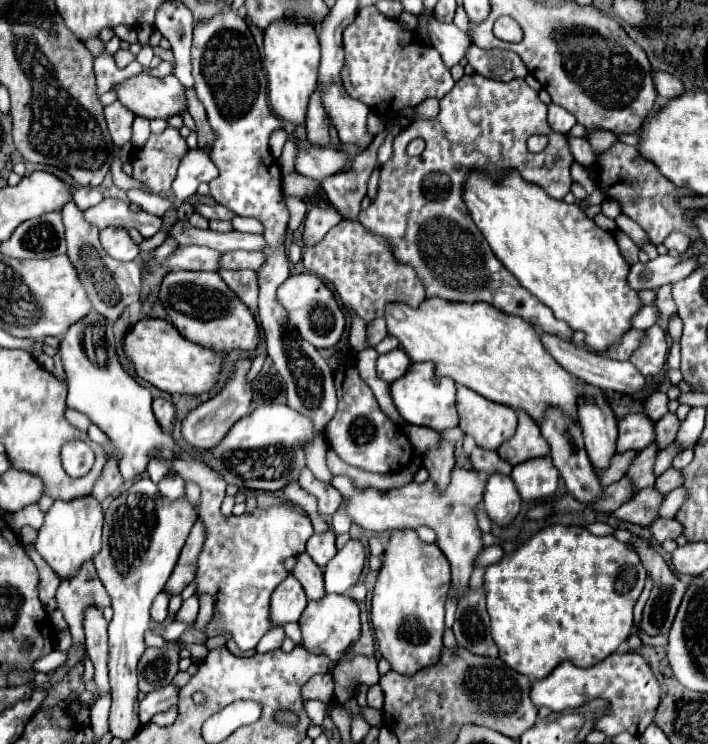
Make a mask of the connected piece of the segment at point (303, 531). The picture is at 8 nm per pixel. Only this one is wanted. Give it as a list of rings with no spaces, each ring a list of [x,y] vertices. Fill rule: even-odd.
[[[176,459],[176,463],[152,463],[148,465],[146,475],[158,483],[170,469],[176,469],[184,481],[194,481],[202,489],[202,505],[200,519],[206,525],[208,537],[204,543],[204,551],[198,557],[196,571],[196,595],[208,593],[214,597],[214,621],[208,625],[208,637],[220,635],[222,631],[230,633],[236,645],[242,651],[254,649],[264,633],[268,633],[268,603],[272,591],[288,577],[282,561],[294,557],[306,549],[306,541],[314,535],[314,527],[310,517],[304,511],[294,511],[286,505],[256,509],[254,513],[244,513],[240,517],[224,517],[220,513],[222,499],[226,495],[226,483],[216,475],[216,471],[208,471],[206,463],[196,459]]]

